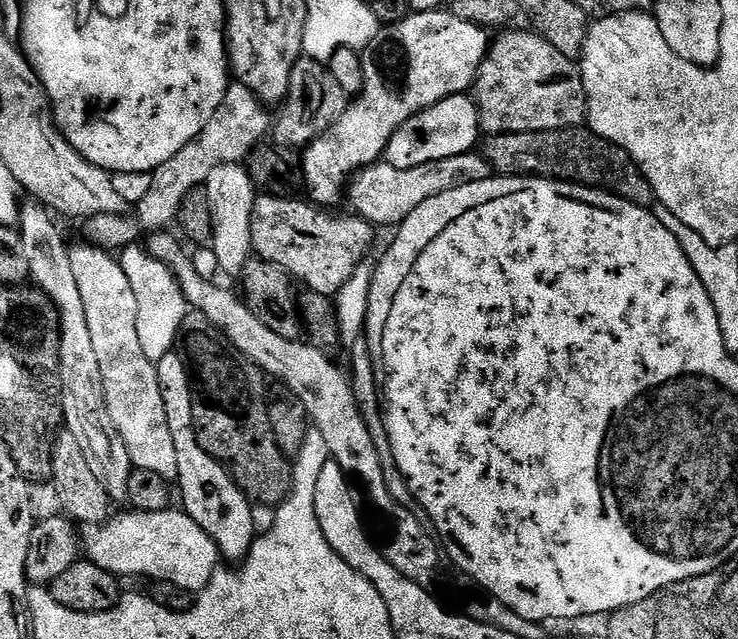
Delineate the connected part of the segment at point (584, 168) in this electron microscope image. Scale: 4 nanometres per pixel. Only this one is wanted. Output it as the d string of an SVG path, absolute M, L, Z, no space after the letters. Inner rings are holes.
M569 126L558 130L542 130L541 132L497 132L489 135L482 144L482 154L492 166L493 173L502 176L534 176L537 180L560 180L563 184L581 184L584 188L598 188L630 201L640 207L651 207L655 203L653 188L640 172L640 168L630 158L622 146L602 138L587 126Z

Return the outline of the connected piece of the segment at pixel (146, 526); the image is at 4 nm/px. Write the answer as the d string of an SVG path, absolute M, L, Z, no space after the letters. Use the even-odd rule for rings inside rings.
M127 510L121 516L113 515L103 524L90 524L82 532L82 552L93 564L102 566L102 570L113 572L117 578L124 576L145 576L148 582L161 580L170 582L187 592L198 594L214 578L214 570L221 567L222 557L214 538L194 522L183 510L167 512L138 512Z

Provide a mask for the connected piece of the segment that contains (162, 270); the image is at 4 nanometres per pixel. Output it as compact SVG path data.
M133 246L123 249L118 259L122 270L126 270L126 278L130 278L130 287L134 290L134 298L138 302L138 342L142 342L142 354L150 361L161 360L164 355L176 347L176 338L184 317L190 309L185 300L180 283L174 274L158 258L148 253L147 247Z

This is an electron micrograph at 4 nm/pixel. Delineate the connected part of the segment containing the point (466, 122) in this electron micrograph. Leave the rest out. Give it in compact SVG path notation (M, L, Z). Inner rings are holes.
M464 94L451 96L422 110L392 133L386 149L386 163L390 166L398 166L398 170L410 170L410 166L438 162L438 158L454 158L454 154L473 151L481 136L482 129L476 114L475 103ZM476 139L478 139L477 144Z

